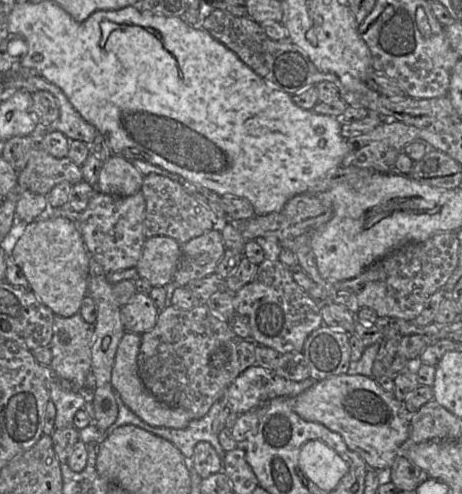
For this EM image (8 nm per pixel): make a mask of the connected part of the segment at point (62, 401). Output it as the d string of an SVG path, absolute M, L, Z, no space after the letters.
M55 378L51 382L50 400L56 407L55 428L74 426L74 416L87 400L93 401L93 392L84 394L63 389Z

